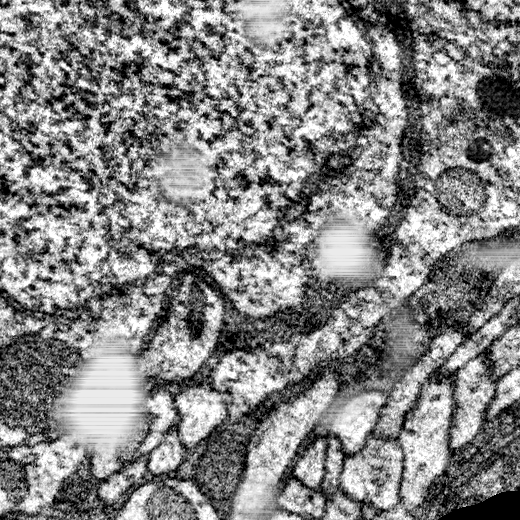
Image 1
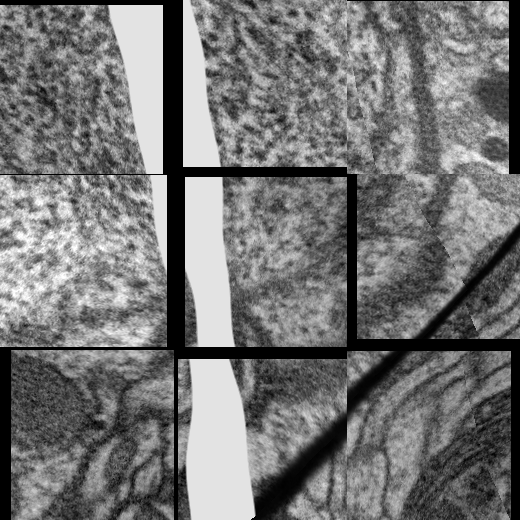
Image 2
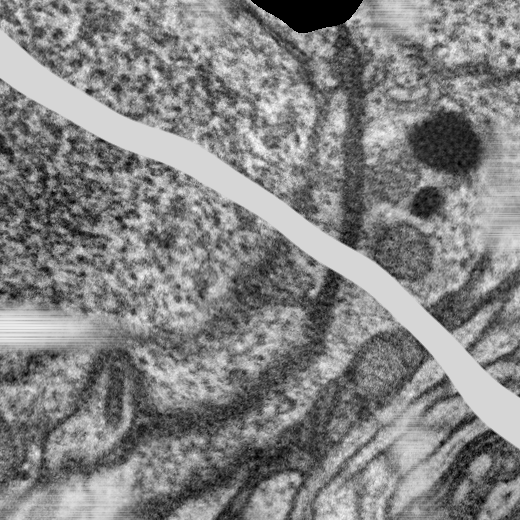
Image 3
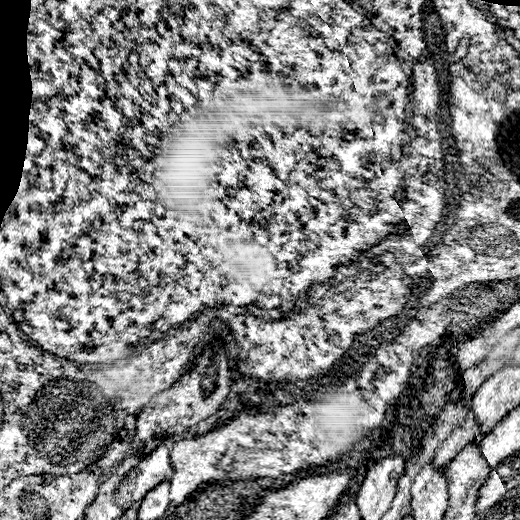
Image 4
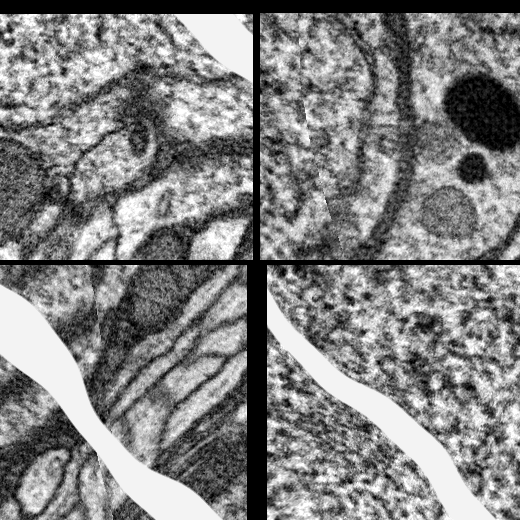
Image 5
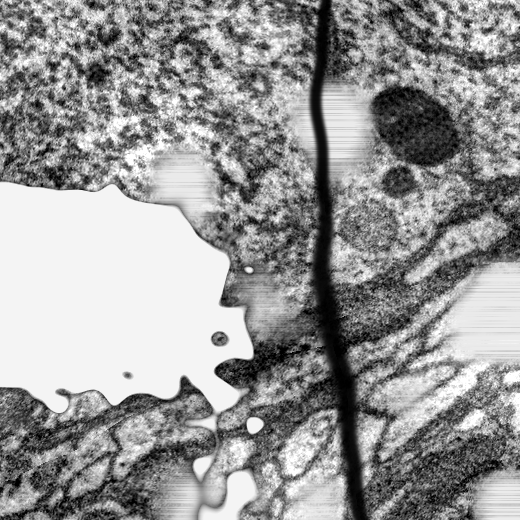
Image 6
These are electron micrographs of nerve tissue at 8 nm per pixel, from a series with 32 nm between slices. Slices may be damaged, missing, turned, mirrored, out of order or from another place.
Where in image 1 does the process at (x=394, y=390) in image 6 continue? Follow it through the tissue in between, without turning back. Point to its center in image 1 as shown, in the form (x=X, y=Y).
(x=507, y=352)

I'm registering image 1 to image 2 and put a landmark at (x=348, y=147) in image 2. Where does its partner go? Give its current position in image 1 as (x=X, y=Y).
(x=326, y=123)

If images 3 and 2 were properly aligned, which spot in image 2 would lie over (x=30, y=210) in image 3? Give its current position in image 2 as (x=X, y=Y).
(x=77, y=169)

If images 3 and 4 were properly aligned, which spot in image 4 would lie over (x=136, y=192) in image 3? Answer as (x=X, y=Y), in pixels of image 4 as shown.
(x=237, y=177)

